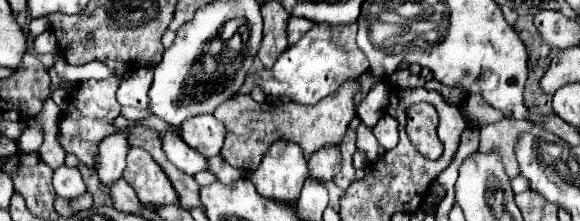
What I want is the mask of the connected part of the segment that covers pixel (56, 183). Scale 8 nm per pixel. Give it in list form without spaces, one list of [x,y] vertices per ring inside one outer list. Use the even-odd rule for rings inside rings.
[[[59,166],[53,172],[53,188],[55,194],[61,198],[75,198],[85,192],[85,182],[81,178],[79,168],[69,168],[69,166]]]

